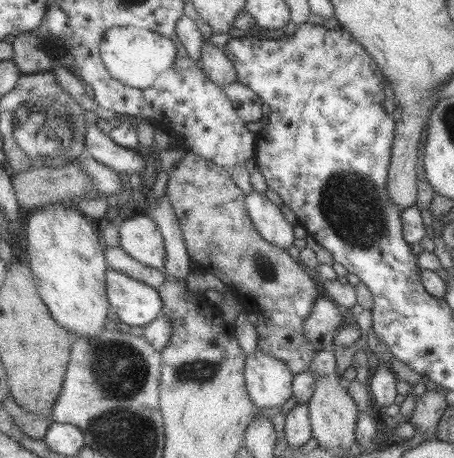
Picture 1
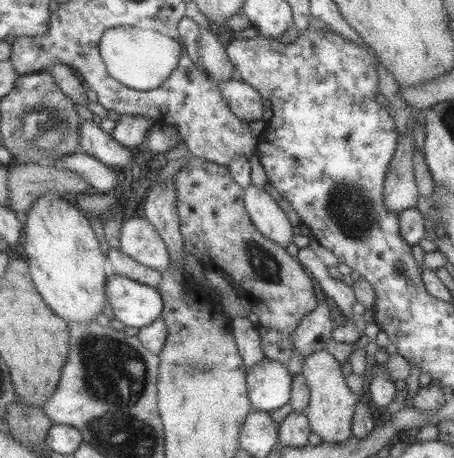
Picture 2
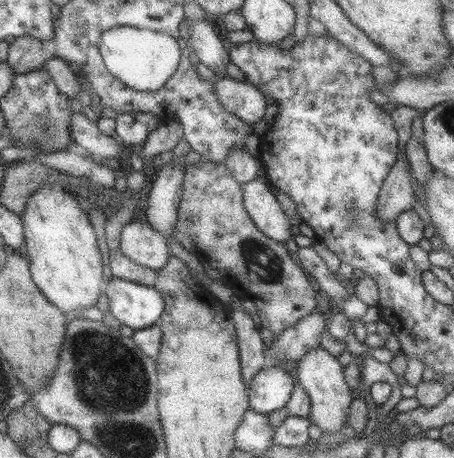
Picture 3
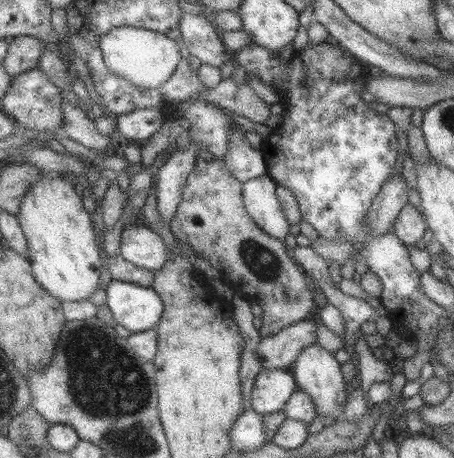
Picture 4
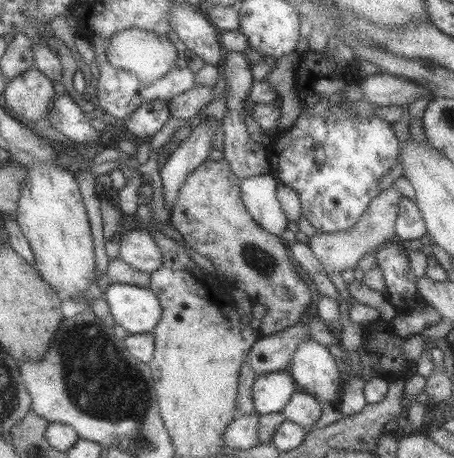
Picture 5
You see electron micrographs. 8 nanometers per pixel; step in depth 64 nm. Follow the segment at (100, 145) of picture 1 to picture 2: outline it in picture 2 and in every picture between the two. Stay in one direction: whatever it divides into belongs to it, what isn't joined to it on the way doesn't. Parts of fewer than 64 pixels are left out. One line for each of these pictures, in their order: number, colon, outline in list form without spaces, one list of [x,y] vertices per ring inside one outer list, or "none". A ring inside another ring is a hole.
2: [[[91,120],[79,122],[79,150],[97,158],[101,164],[115,168],[117,172],[125,168],[131,160],[131,148],[121,146],[113,140],[113,136],[99,130],[99,124],[93,124]]]

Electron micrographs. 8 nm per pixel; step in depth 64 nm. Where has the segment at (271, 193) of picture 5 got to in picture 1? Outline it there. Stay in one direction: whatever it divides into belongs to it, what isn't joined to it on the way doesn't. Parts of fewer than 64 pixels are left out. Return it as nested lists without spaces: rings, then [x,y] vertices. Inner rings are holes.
[[[247,192],[245,208],[249,212],[249,220],[263,240],[283,250],[293,244],[293,224],[287,222],[277,200],[269,192]]]

